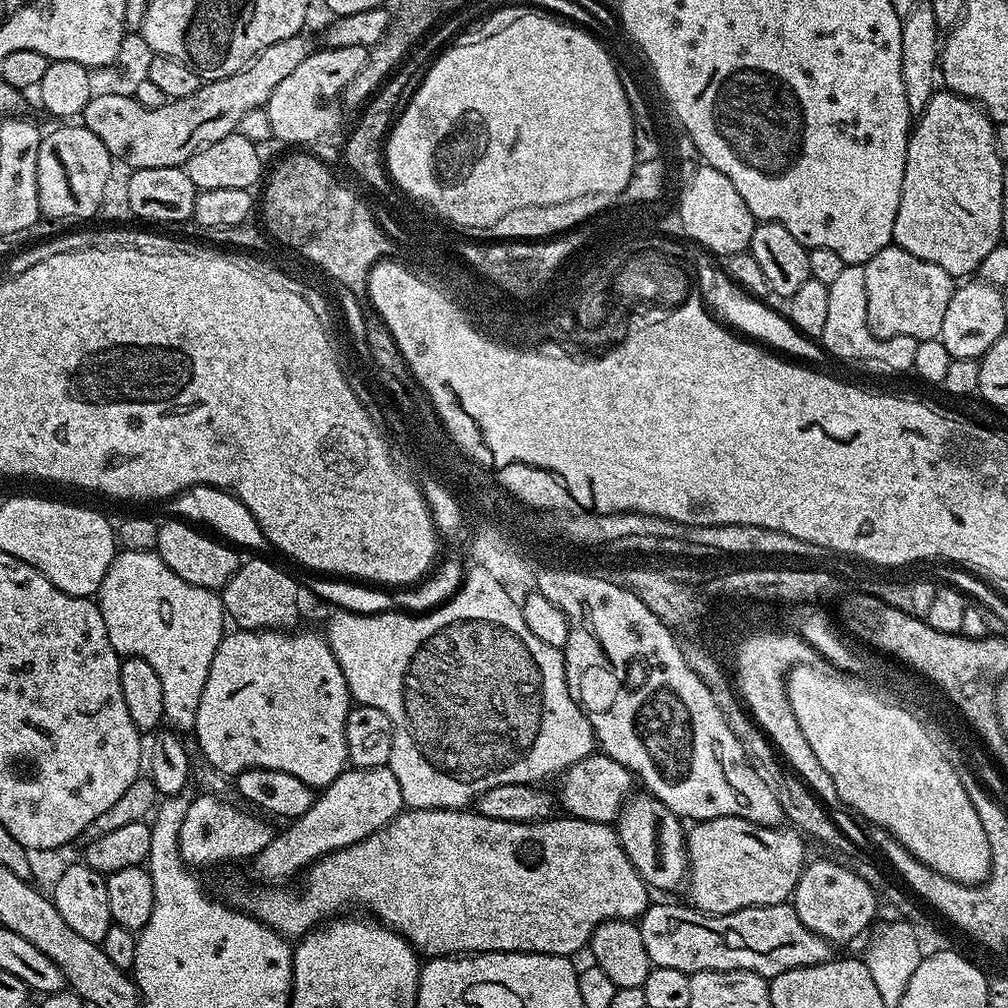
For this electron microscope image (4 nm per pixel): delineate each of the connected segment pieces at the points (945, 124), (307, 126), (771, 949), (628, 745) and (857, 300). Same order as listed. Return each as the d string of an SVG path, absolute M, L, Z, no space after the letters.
M947 90L936 91L930 98L928 105L925 106L924 111L919 113L917 120L920 121L917 124L915 121L914 127L908 134L902 194L898 202L898 214L894 218L892 244L910 254L914 254L914 258L922 258L922 262L934 262L934 266L942 266L942 270L946 270L946 274L950 274L954 278L968 278L971 277L968 276L971 272L973 275L979 269L982 258L986 258L986 254L990 254L990 250L994 250L994 246L1001 243L1002 240L1002 174L1006 171L1006 164L1001 159L996 144L997 125L977 101Z
M342 46L341 48L325 48L314 50L302 66L298 66L291 72L286 79L274 89L274 94L270 94L267 102L268 117L272 127L273 137L284 144L300 144L296 146L308 146L311 140L316 140L319 136L324 136L332 127L335 126L336 120L332 117L332 108L328 103L332 99L339 97L346 86L350 86L350 81L354 79L354 74L366 66L370 52L369 49L362 46Z
M652 902L638 917L642 943L653 966L666 966L689 974L702 970L750 970L771 978L786 974L786 970L833 959L833 945L802 926L802 918L798 918L791 903L743 908L721 916L684 904Z
M541 567L536 591L540 592L568 619L568 637L564 654L566 686L586 714L596 733L599 751L622 762L633 777L645 784L675 816L688 822L713 820L723 816L746 818L755 824L776 826L782 813L775 792L767 779L744 754L734 730L726 722L714 694L700 680L695 667L682 662L672 631L645 602L615 585L611 578L591 576L588 572L571 572L568 568Z
M845 264L836 281L828 284L830 294L826 330L822 330L819 339L822 347L829 357L837 356L840 360L873 360L876 364L885 364L888 368L911 369L914 362L914 350L918 341L914 338L899 336L898 338L878 338L868 329L868 315L866 314L866 274L859 264Z

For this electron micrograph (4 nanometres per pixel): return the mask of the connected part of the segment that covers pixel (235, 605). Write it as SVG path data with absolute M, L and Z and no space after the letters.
M248 560L222 590L224 611L240 630L292 630L300 616L300 588L288 572L268 560Z

